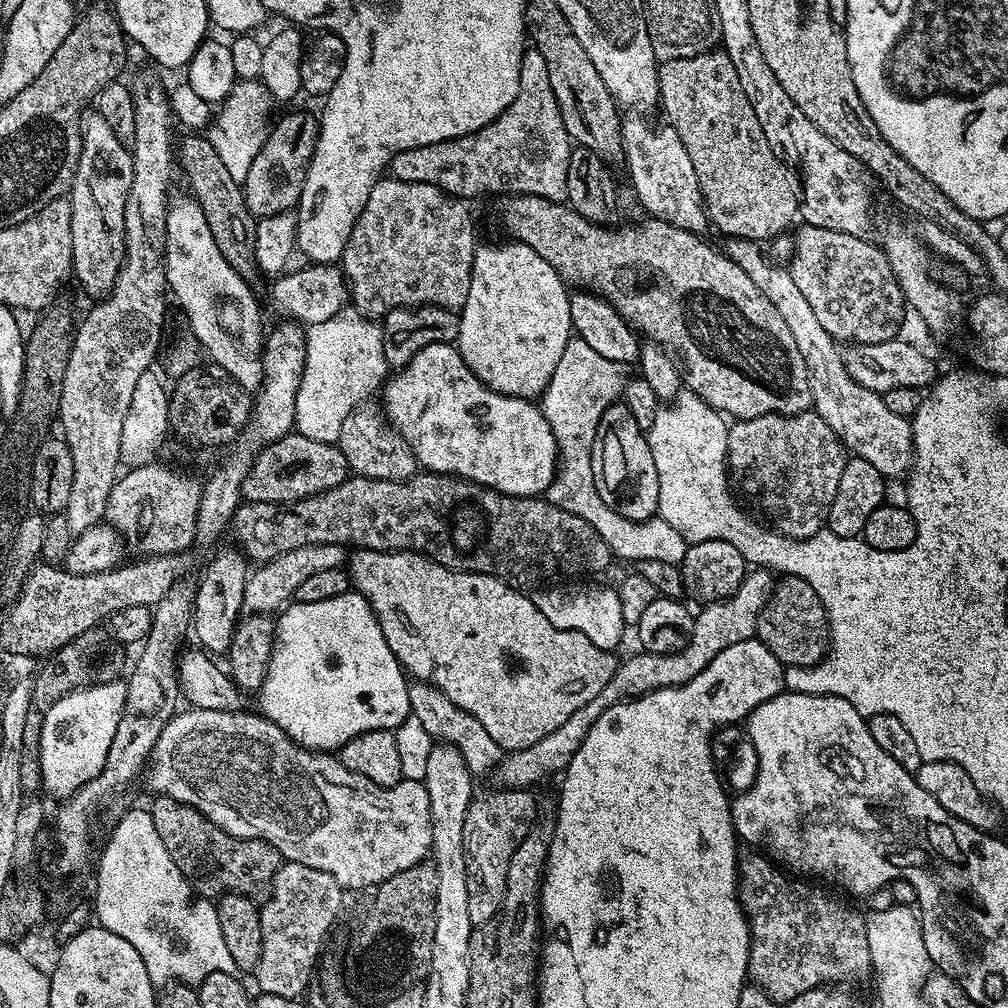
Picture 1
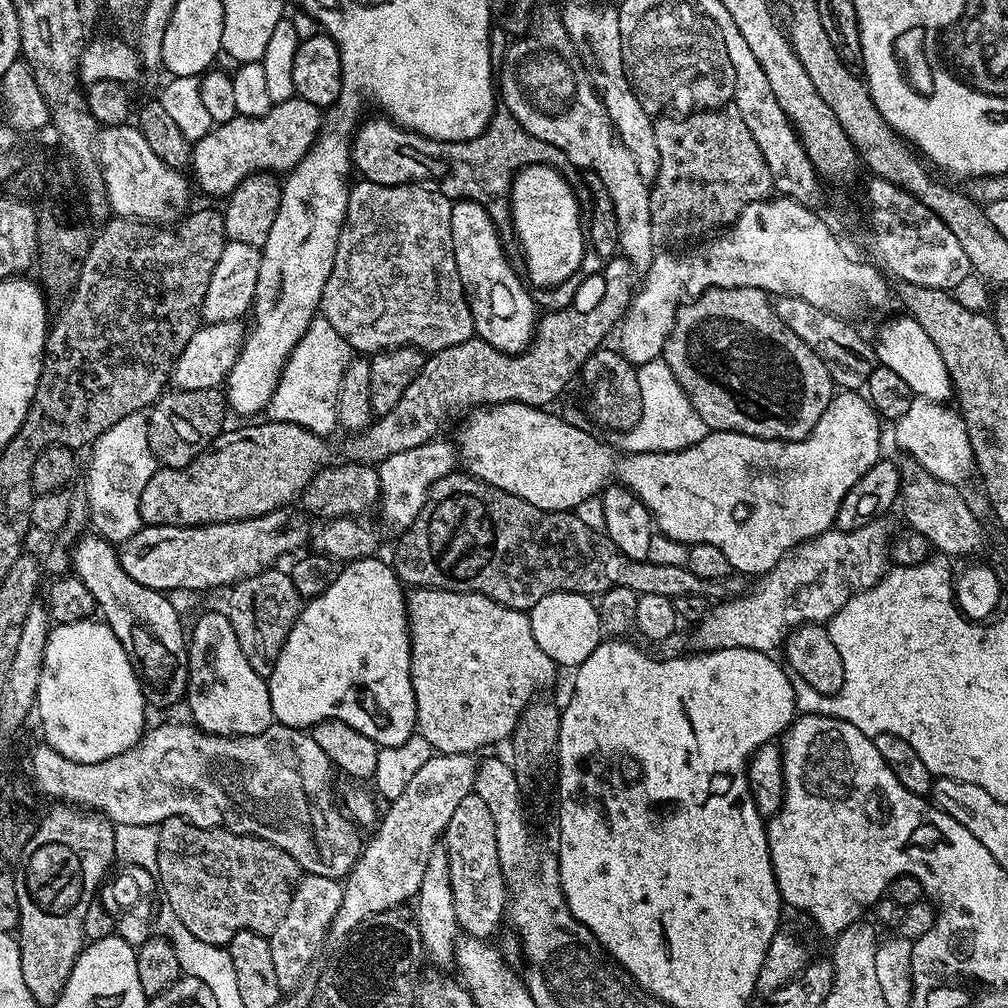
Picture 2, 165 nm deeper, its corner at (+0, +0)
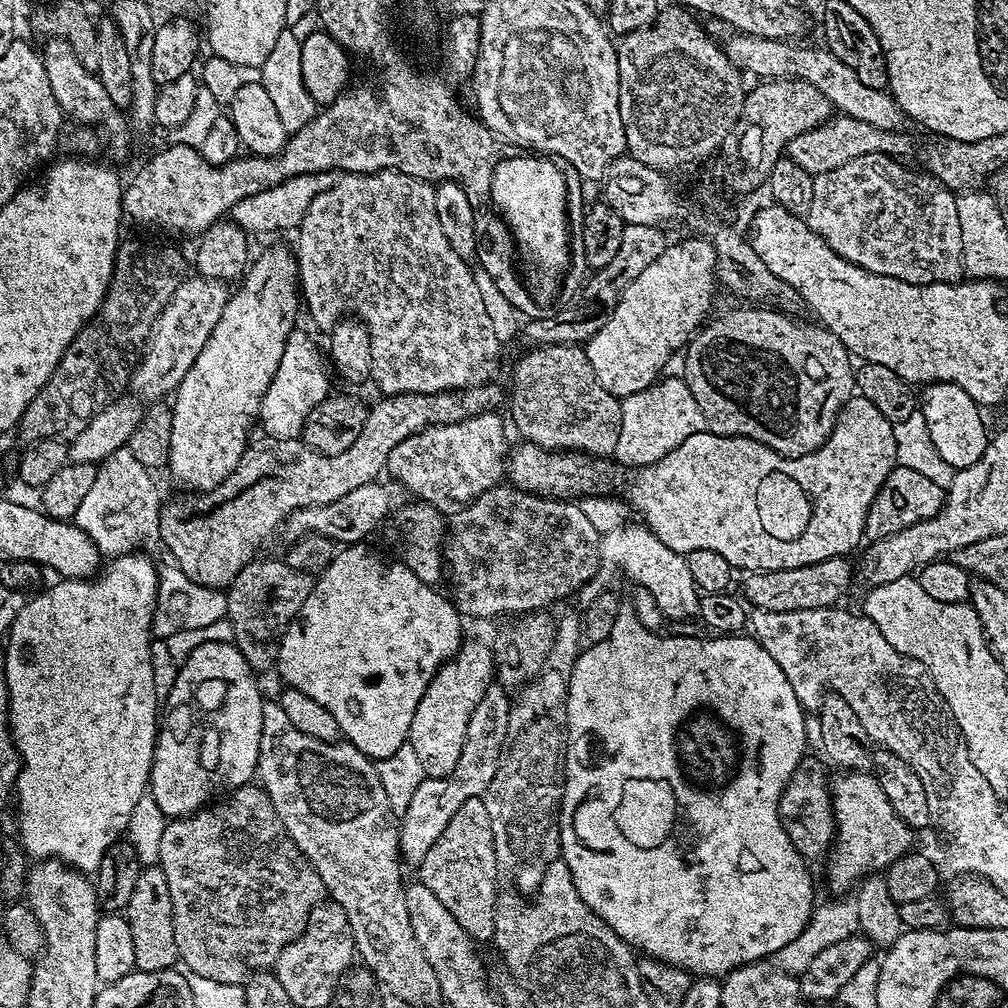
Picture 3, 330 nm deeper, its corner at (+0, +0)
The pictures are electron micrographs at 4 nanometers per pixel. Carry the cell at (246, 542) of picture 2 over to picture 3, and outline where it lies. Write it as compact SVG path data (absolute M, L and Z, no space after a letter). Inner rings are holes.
M388 478L383 482L373 482L366 486L358 486L358 490L350 490L350 494L338 498L338 502L330 502L326 506L299 508L289 514L284 521L283 531L288 531L288 540L301 540L303 536L318 534L322 538L330 538L337 545L347 546L367 541L372 531L379 529L391 517L392 513L405 503L406 489Z

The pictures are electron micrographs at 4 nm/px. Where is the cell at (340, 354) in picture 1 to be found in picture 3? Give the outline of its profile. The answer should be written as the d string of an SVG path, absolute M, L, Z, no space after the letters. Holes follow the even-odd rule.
M294 330L286 342L286 350L282 362L278 366L276 376L270 382L266 394L262 398L259 427L274 438L296 438L303 433L304 420L322 401L328 399L328 376L316 357L316 348L312 340L301 330Z

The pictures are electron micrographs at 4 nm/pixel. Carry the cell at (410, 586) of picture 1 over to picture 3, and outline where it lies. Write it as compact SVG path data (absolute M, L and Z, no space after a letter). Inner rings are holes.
M461 643L455 657L437 670L426 694L422 694L422 702L418 702L418 710L414 710L407 739L422 762L425 777L449 776L458 766L470 718L493 682L494 652L489 645Z

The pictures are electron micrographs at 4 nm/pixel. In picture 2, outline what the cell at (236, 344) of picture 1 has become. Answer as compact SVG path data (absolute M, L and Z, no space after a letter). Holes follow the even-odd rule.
M131 123L101 127L94 137L94 151L100 166L100 176L104 180L108 207L117 217L170 224L189 209L187 177L181 171L166 166L147 145L139 128Z

